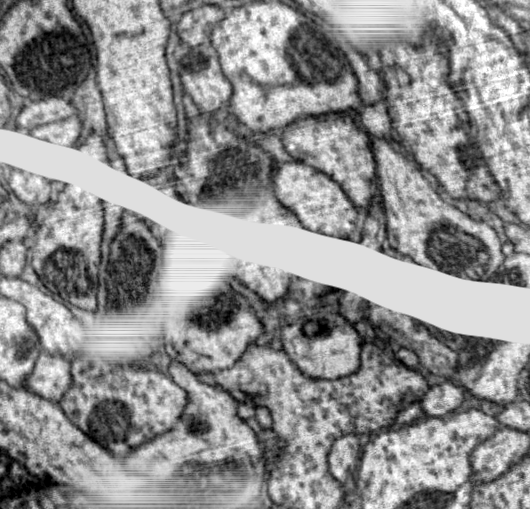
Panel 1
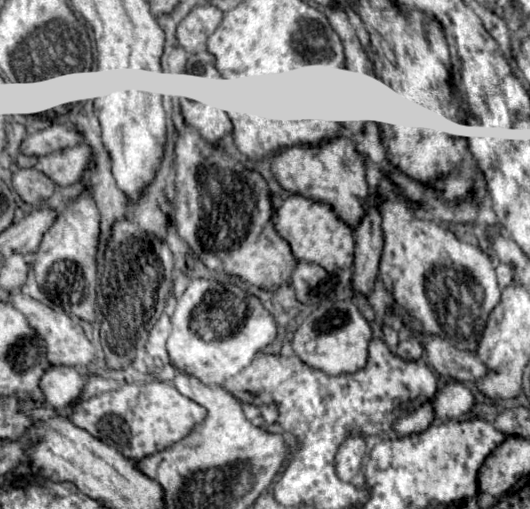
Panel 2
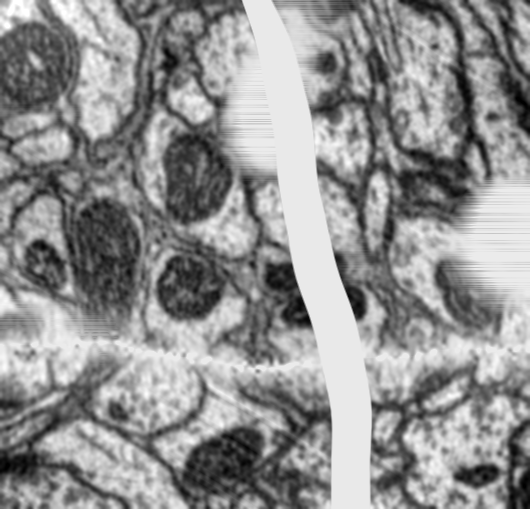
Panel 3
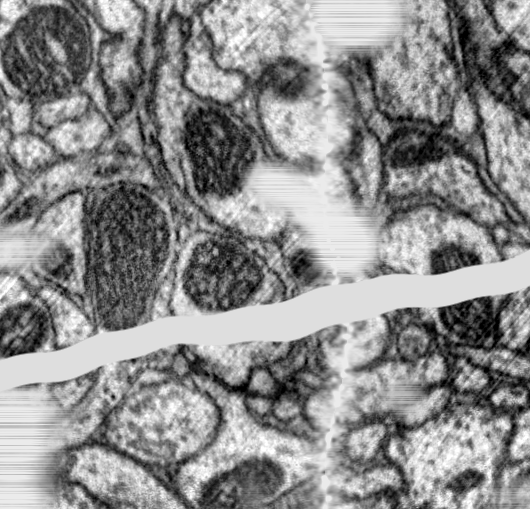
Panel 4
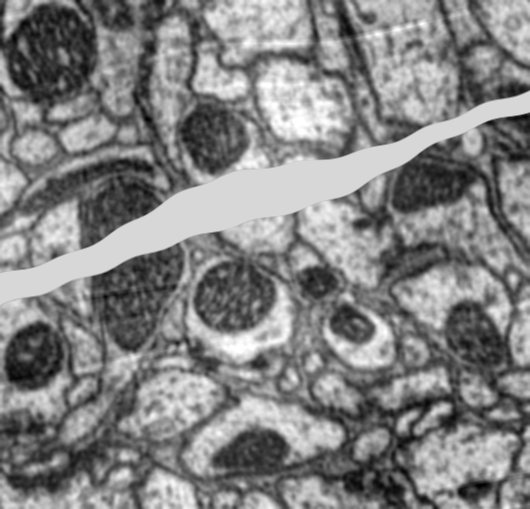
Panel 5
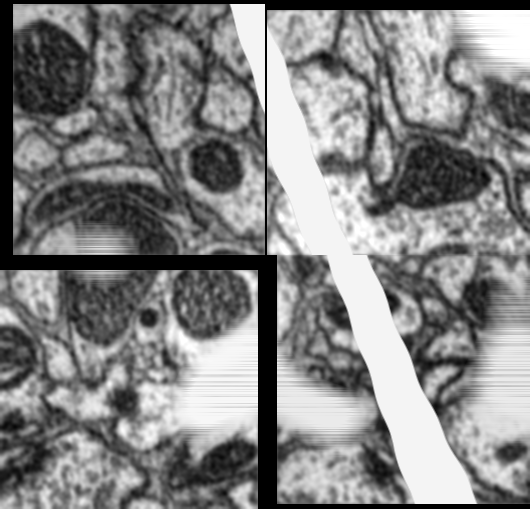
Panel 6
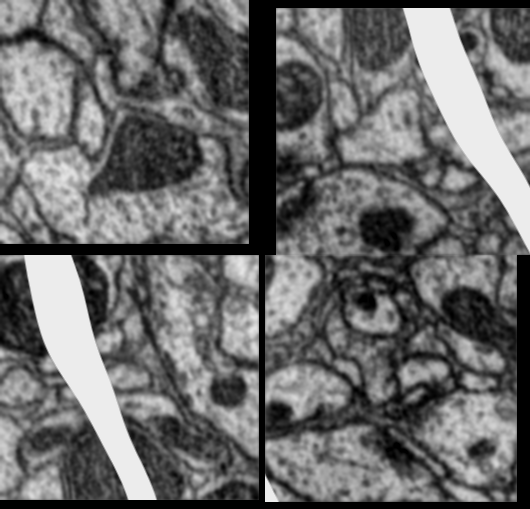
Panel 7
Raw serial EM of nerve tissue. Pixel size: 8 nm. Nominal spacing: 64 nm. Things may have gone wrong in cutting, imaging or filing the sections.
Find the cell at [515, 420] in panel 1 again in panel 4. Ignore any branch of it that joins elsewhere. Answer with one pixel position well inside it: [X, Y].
[512, 396]

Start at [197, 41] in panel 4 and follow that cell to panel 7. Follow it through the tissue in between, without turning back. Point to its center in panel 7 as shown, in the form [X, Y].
[246, 334]

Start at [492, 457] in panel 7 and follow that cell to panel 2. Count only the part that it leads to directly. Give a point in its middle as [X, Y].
[424, 490]

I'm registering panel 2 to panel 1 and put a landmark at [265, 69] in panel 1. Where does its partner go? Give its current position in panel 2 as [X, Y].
[261, 65]

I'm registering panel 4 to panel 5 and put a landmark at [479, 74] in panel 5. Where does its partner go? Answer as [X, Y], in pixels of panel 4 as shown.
[477, 53]

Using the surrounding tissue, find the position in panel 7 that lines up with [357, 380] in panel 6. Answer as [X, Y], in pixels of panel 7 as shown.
[368, 363]

